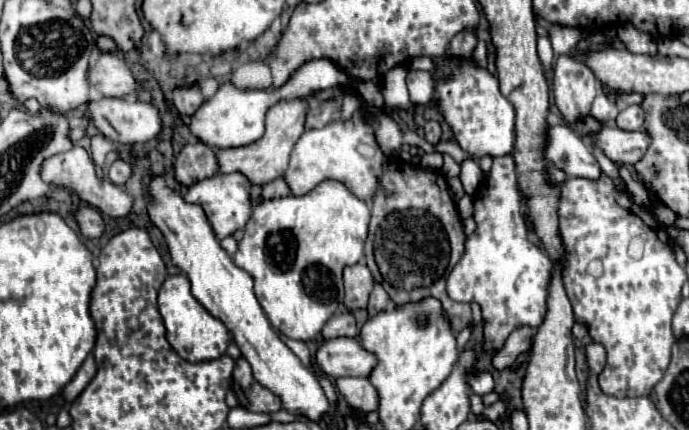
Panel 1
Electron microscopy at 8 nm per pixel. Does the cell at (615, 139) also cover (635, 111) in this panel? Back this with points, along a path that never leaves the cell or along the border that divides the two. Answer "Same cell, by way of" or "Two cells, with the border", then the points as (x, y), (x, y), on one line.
Two cells, with the border (614, 124), (620, 130), (625, 130), (626, 132), (637, 132), (643, 130)

